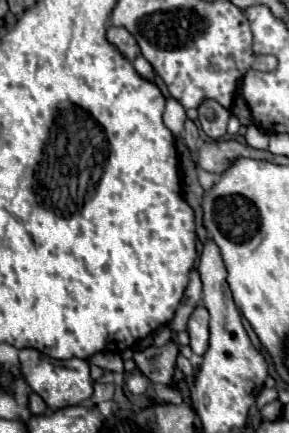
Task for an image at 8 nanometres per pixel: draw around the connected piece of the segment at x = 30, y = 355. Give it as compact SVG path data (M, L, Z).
M22 349L20 351L20 371L22 371L26 383L32 387L32 391L36 391L44 399L44 403L48 405L50 411L56 411L56 409L68 407L68 405L80 405L92 397L90 367L84 359L74 357L74 369L68 369L68 367L60 367L58 363L54 363L52 359L48 359L46 355L42 355L36 349Z

